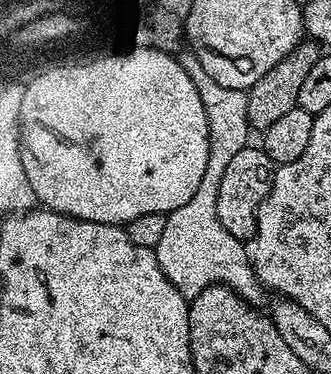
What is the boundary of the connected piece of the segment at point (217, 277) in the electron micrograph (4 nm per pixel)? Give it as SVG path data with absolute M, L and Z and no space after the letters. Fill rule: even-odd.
M182 51L178 55L182 69L190 73L190 81L198 89L198 97L202 97L202 105L206 108L208 118L208 136L210 137L210 157L206 157L206 173L202 173L202 182L194 197L186 201L186 205L178 205L178 209L169 211L166 229L154 249L156 260L166 273L170 285L178 289L187 300L191 300L202 289L215 283L222 283L231 291L236 291L245 301L253 305L266 295L265 288L256 278L256 270L252 267L250 251L234 233L226 233L222 229L222 221L218 221L218 185L222 185L222 173L230 160L236 156L238 149L249 146L250 128L248 126L248 93L238 89L226 89L226 85L218 85L206 69L202 69L202 61L191 51Z

